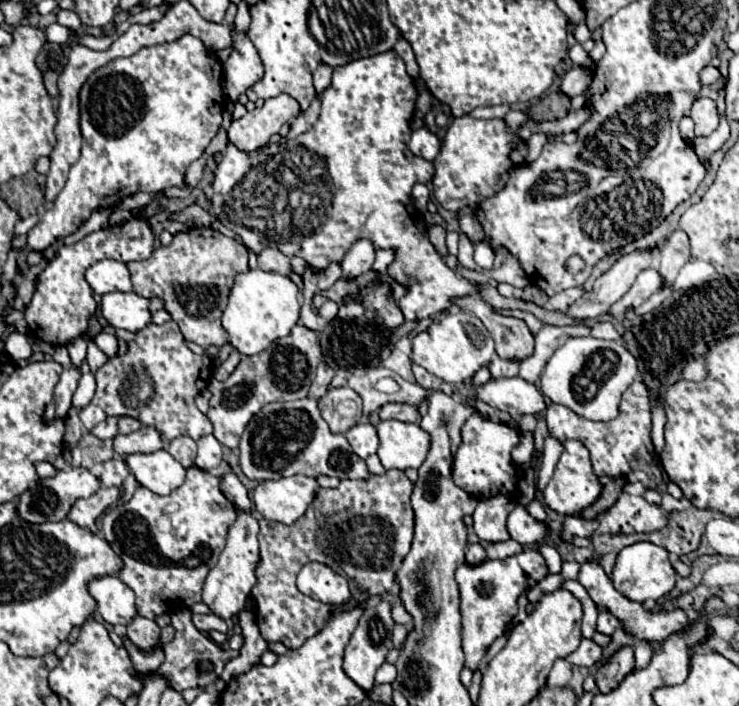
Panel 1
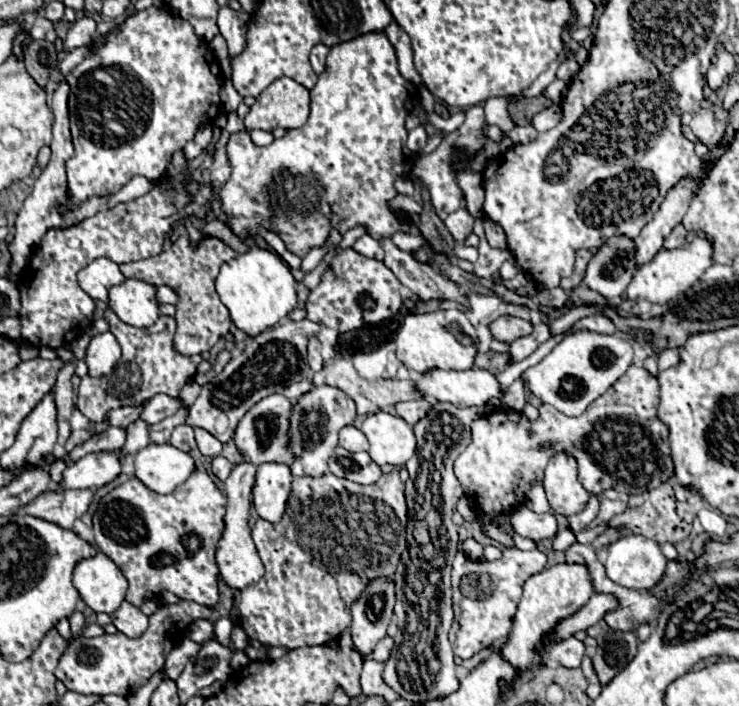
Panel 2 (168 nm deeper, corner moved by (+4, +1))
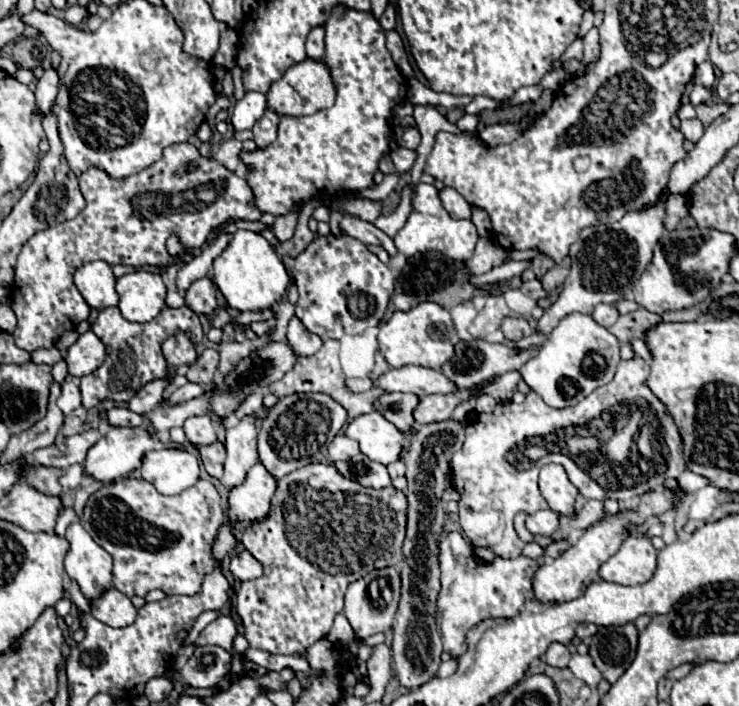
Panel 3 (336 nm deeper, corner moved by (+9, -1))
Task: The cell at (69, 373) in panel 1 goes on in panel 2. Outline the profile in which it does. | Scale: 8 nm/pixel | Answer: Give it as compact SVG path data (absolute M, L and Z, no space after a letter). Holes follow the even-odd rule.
M49 392L49 396L45 396L45 400L41 400L41 404L37 404L37 408L33 408L33 412L29 412L29 416L23 420L15 444L1 454L1 466L13 470L15 474L21 474L27 464L37 464L45 454L51 454L55 444L57 444L57 406L53 404L53 392Z

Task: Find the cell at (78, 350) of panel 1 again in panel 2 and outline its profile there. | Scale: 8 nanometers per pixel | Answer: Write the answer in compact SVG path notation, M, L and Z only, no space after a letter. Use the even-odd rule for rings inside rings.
M65 362L65 366L61 368L57 382L55 382L55 402L57 402L57 424L59 424L59 448L67 442L69 434L71 434L71 426L69 426L69 416L73 414L75 408L75 392L71 388L71 376L75 374L75 362Z

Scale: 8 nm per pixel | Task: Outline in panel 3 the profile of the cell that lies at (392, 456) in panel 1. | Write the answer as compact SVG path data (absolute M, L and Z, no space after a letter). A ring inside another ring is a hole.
M372 410L348 422L346 436L360 444L360 450L376 462L390 464L400 456L406 438L398 432L394 424L390 424L380 412Z

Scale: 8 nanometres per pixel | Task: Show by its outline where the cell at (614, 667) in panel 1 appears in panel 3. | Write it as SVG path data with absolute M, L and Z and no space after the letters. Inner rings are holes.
M634 624L602 626L592 636L590 656L594 666L612 684L632 664L638 648L638 630Z

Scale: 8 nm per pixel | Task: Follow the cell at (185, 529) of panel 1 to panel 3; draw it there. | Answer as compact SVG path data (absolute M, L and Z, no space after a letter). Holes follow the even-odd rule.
M128 476L96 490L88 498L80 522L94 542L98 542L112 556L112 584L128 598L146 596L156 588L166 596L194 596L200 592L202 578L216 566L212 558L212 544L218 526L224 522L224 508L214 484L208 480L198 480L194 486L176 496L164 496L150 482L144 482L138 476Z

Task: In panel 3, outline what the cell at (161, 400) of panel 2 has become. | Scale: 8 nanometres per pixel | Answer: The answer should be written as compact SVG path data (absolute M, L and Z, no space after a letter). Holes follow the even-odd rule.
M186 382L184 386L180 386L180 388L170 396L168 402L172 402L172 404L182 404L182 402L188 402L188 400L192 400L192 398L198 398L198 396L202 396L202 394L204 394L204 390L200 384Z

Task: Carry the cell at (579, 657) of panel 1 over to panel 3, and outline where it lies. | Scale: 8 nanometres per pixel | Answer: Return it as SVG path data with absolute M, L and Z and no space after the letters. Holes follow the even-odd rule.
M550 644L546 654L544 654L544 662L550 664L550 666L558 666L558 668L566 668L568 666L568 660L570 660L570 650L568 646L564 644Z

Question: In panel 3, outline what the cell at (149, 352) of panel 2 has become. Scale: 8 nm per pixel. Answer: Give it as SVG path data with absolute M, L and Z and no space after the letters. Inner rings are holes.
M116 306L104 308L96 322L92 324L92 332L104 342L106 346L106 358L100 368L96 368L92 374L82 376L82 406L92 408L98 406L104 398L116 400L116 402L128 402L144 384L156 378L168 378L168 364L162 356L162 342L178 332L186 332L190 340L197 346L204 337L203 328L196 312L192 312L188 306L182 308L164 308L152 322L128 322Z

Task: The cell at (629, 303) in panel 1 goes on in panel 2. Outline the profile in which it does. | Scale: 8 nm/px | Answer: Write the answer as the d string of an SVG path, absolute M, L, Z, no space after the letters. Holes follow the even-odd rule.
M695 238L693 242L689 242L685 248L677 248L677 250L659 250L657 256L641 266L629 288L627 288L627 296L629 300L649 300L649 302L657 302L657 304L665 304L673 298L677 298L679 294L683 294L687 288L691 288L699 276L711 266L711 242L705 238Z

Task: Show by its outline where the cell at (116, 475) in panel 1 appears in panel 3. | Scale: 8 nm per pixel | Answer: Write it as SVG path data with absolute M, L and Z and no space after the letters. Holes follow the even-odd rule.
M112 408L108 410L108 422L112 426L140 426L144 420L140 414L134 414L128 408Z

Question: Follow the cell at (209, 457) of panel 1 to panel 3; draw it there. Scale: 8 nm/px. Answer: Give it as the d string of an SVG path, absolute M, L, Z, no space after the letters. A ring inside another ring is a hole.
M200 414L200 416L192 416L188 418L188 422L184 422L184 432L188 436L188 440L196 446L206 446L216 442L216 430L214 430L214 422L208 414Z

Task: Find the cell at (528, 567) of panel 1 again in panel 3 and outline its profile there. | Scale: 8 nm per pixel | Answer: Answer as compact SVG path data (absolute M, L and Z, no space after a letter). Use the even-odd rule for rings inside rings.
M448 532L440 540L440 572L442 586L438 594L436 628L440 630L444 652L458 658L466 650L466 632L486 618L514 618L528 594L532 594L532 578L538 570L536 560L518 556L514 560L494 558L492 562L480 562L472 552L472 546L458 532Z

